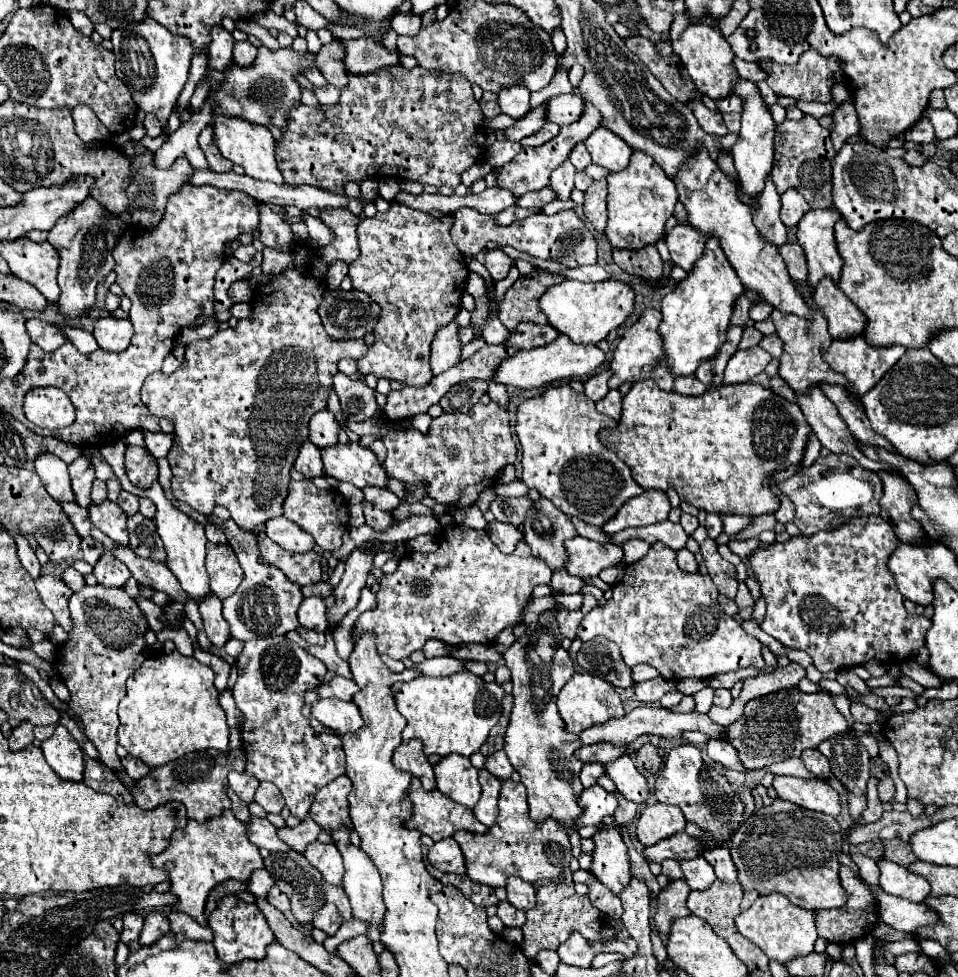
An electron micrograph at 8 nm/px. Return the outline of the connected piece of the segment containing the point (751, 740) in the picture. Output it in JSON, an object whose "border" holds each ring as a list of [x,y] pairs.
{"border":[[[784,689],[746,703],[744,715],[728,727],[728,743],[738,751],[738,759],[746,769],[762,769],[778,761],[800,757],[804,749],[816,749],[828,737],[846,731],[846,719],[834,707],[828,693],[802,693],[800,689]]]}

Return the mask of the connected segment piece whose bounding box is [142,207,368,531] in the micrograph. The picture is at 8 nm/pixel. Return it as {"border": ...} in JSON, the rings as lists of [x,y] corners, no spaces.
{"border":[[[324,207],[320,209],[320,221],[324,225],[330,227],[330,231],[334,233],[334,239],[324,245],[324,247],[318,247],[318,249],[312,249],[310,247],[310,253],[308,255],[300,255],[298,249],[294,247],[292,251],[276,251],[276,249],[268,249],[264,247],[264,263],[262,263],[262,271],[264,275],[268,275],[268,283],[266,285],[260,285],[254,289],[254,299],[252,299],[252,315],[248,319],[242,319],[238,321],[236,327],[230,327],[226,331],[218,331],[214,337],[210,337],[208,341],[194,341],[192,345],[186,347],[186,367],[180,367],[176,373],[172,375],[164,375],[164,373],[152,373],[146,381],[144,381],[144,387],[142,387],[142,403],[150,409],[152,415],[156,417],[166,417],[172,421],[174,425],[174,445],[168,453],[168,461],[170,461],[170,467],[172,467],[172,493],[176,495],[176,499],[188,503],[194,510],[204,515],[209,515],[214,509],[214,505],[222,505],[230,511],[232,519],[236,521],[236,525],[244,531],[252,531],[256,527],[260,527],[260,523],[266,523],[268,519],[272,517],[278,517],[282,515],[282,503],[284,503],[284,497],[288,493],[288,483],[290,483],[290,469],[292,469],[292,461],[296,459],[296,453],[300,449],[300,445],[308,439],[308,421],[310,417],[316,413],[316,411],[322,411],[326,409],[326,403],[328,403],[328,389],[332,389],[332,377],[338,373],[338,367],[336,363],[342,359],[342,357],[362,357],[366,351],[368,351],[368,345],[364,343],[364,339],[332,339],[324,327],[322,327],[322,321],[320,321],[320,315],[318,315],[318,307],[320,307],[320,301],[322,301],[322,295],[326,291],[326,281],[318,279],[312,271],[312,259],[322,259],[328,267],[332,265],[334,259],[338,261],[344,261],[346,265],[350,265],[358,255],[360,255],[360,249],[358,249],[358,239],[356,239],[356,227],[360,223],[360,219],[356,215],[350,213],[348,207]]]}

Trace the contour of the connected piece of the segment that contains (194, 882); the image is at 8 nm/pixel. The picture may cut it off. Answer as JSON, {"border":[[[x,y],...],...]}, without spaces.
{"border":[[[226,809],[220,817],[204,823],[188,821],[184,829],[176,829],[172,833],[170,847],[158,855],[152,855],[152,865],[158,869],[168,867],[170,891],[178,897],[178,903],[172,909],[188,911],[200,925],[208,925],[204,919],[204,903],[210,889],[228,879],[246,883],[252,871],[264,867],[264,859],[258,847],[248,841],[246,825],[240,823],[230,809]]]}

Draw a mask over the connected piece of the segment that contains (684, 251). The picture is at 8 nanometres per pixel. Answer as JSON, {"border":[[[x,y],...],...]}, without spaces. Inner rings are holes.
{"border":[[[676,225],[666,233],[666,245],[670,249],[674,265],[690,271],[704,253],[706,241],[700,237],[700,233],[696,233],[696,229],[688,229],[688,225]]]}

